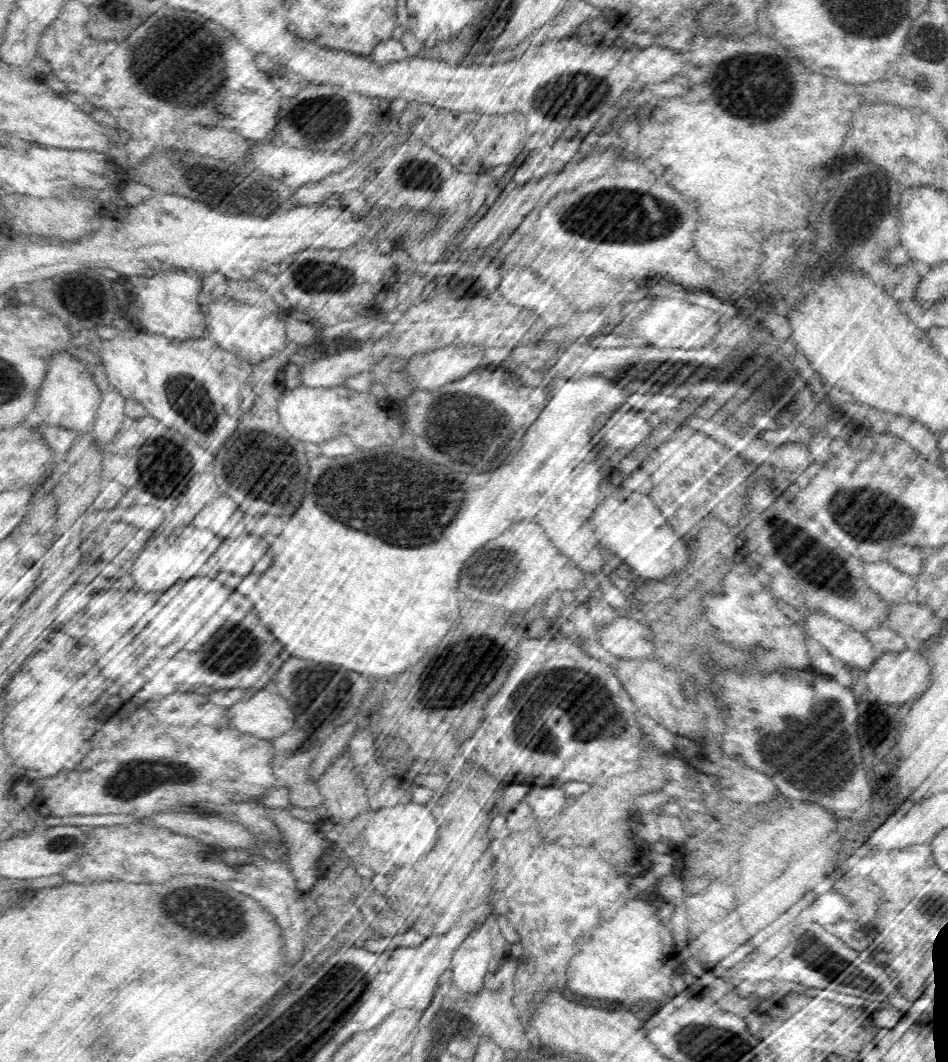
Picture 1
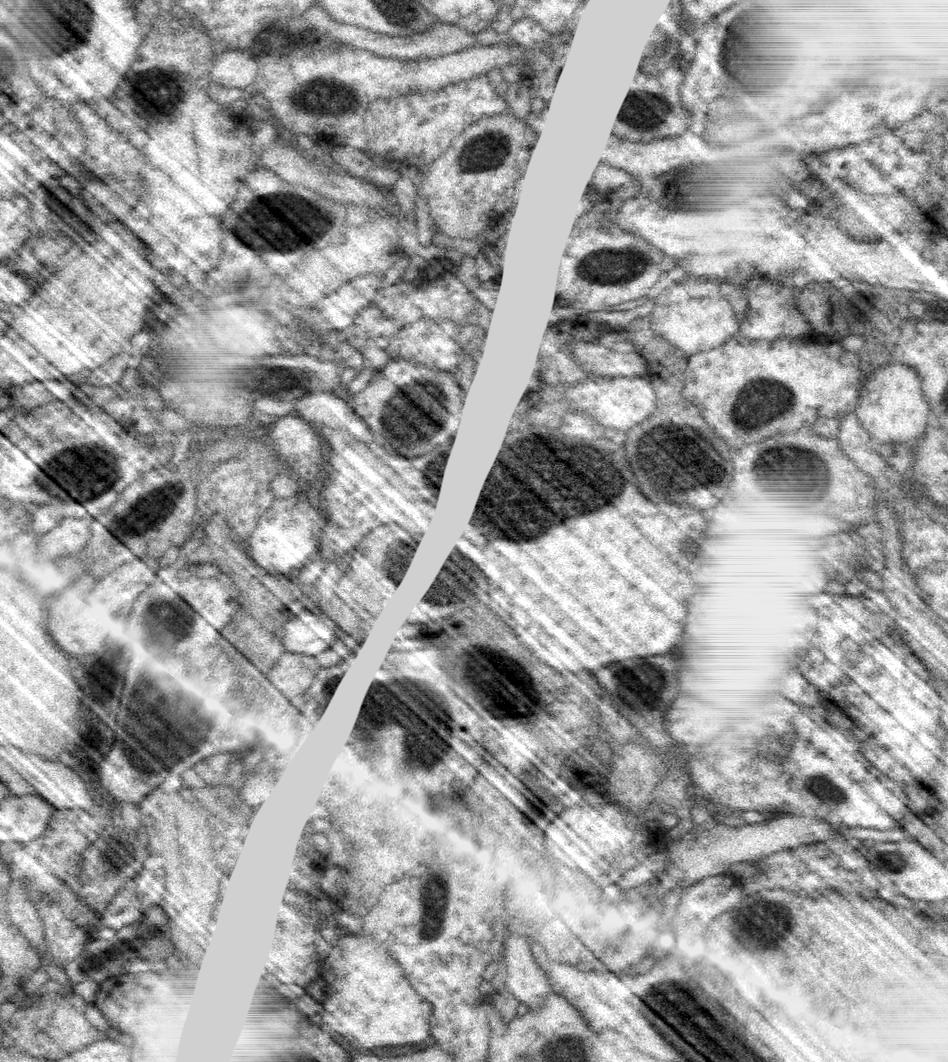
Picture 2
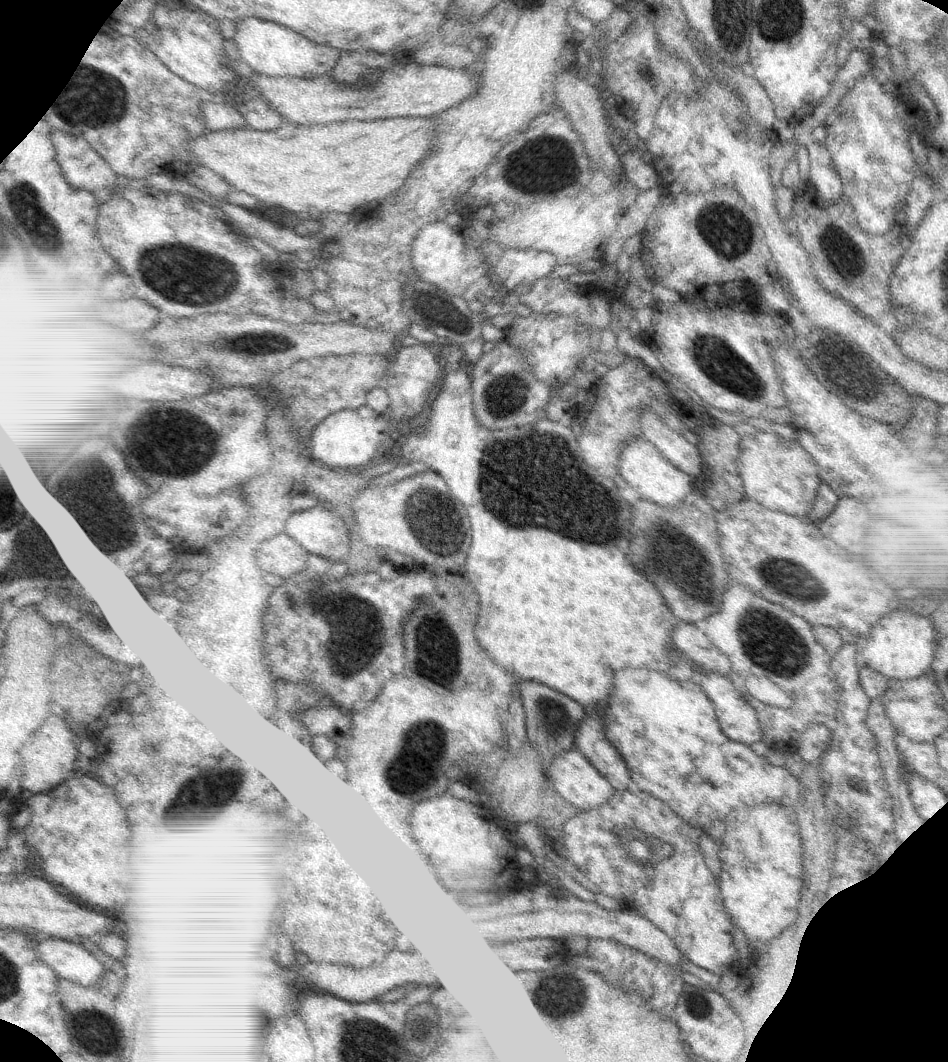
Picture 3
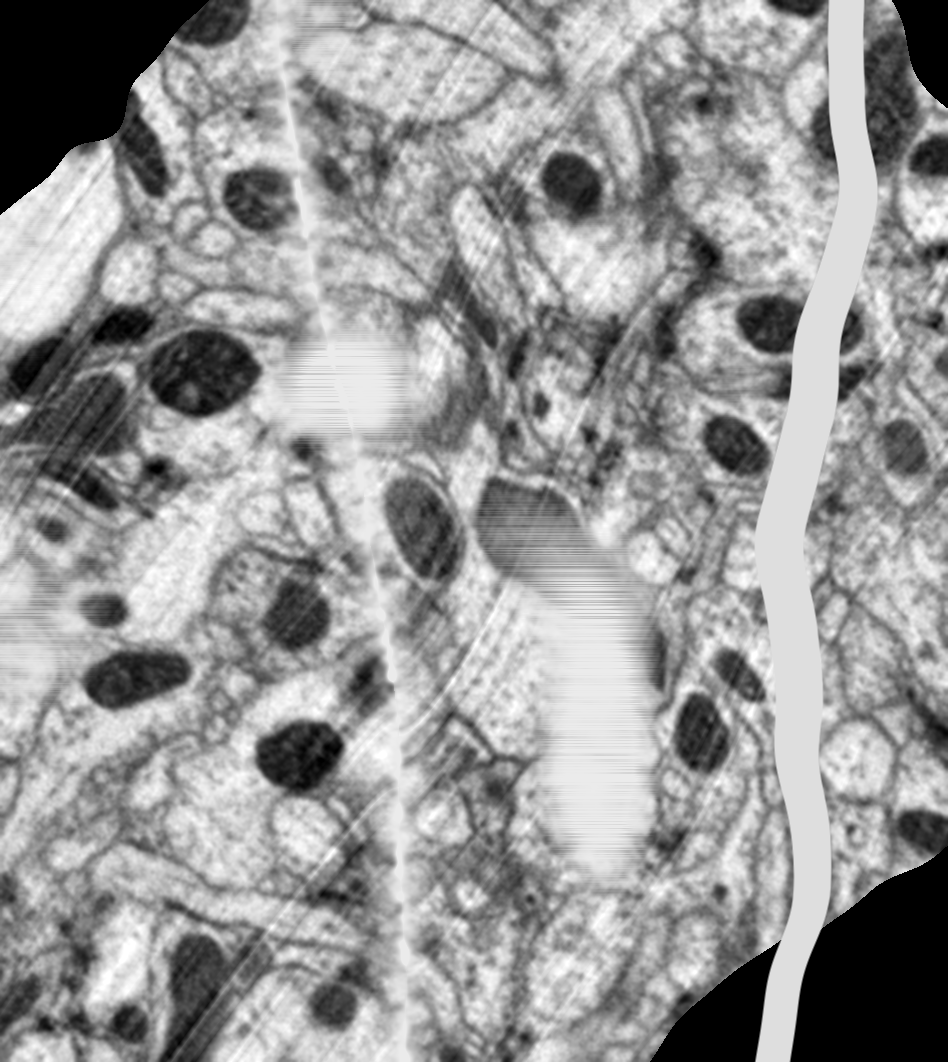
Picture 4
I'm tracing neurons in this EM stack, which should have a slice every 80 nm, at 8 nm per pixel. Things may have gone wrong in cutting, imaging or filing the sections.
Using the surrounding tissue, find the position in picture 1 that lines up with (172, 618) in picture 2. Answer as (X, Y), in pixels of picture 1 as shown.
(772, 651)

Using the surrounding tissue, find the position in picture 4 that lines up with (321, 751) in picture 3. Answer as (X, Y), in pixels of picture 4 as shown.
(210, 701)

